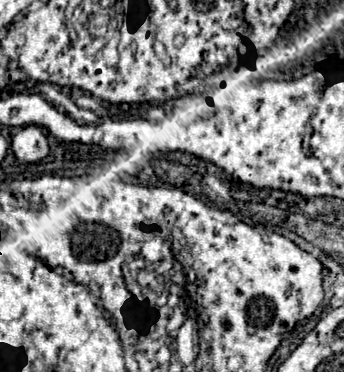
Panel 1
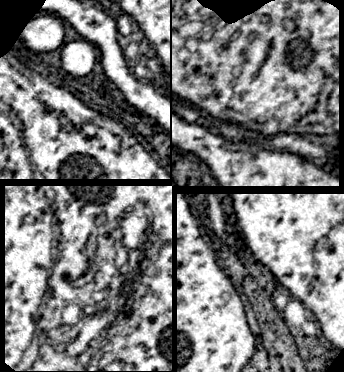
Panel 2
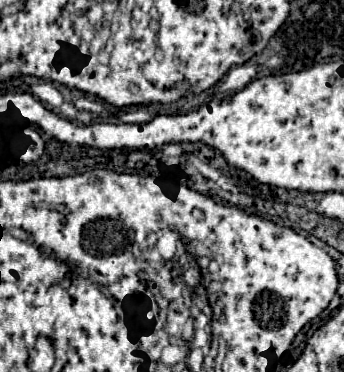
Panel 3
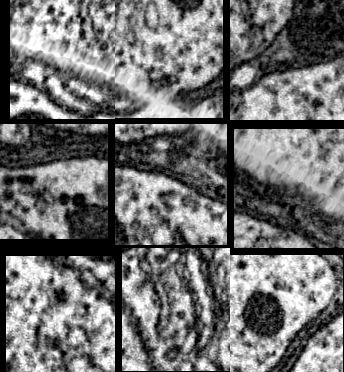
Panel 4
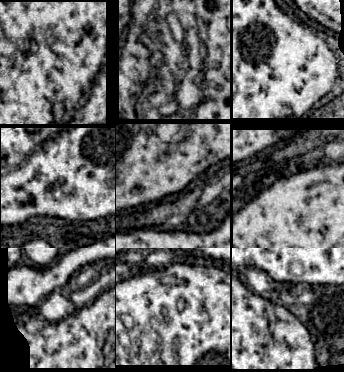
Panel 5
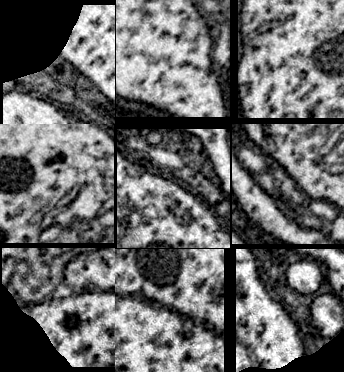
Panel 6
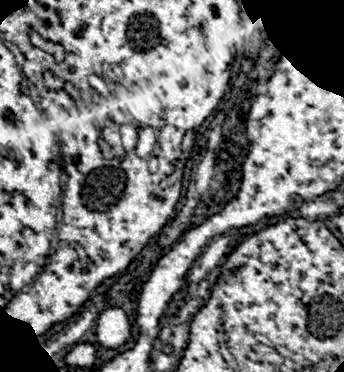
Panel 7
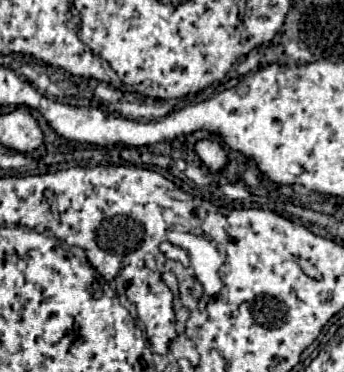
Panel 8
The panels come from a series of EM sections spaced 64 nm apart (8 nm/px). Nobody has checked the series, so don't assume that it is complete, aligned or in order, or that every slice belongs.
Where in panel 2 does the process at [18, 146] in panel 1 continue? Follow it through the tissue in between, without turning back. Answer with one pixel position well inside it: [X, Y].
[78, 57]

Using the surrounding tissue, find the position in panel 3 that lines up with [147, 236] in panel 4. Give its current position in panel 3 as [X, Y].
[155, 242]

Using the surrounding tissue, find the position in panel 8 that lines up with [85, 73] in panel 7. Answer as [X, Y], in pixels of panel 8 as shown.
[199, 325]

